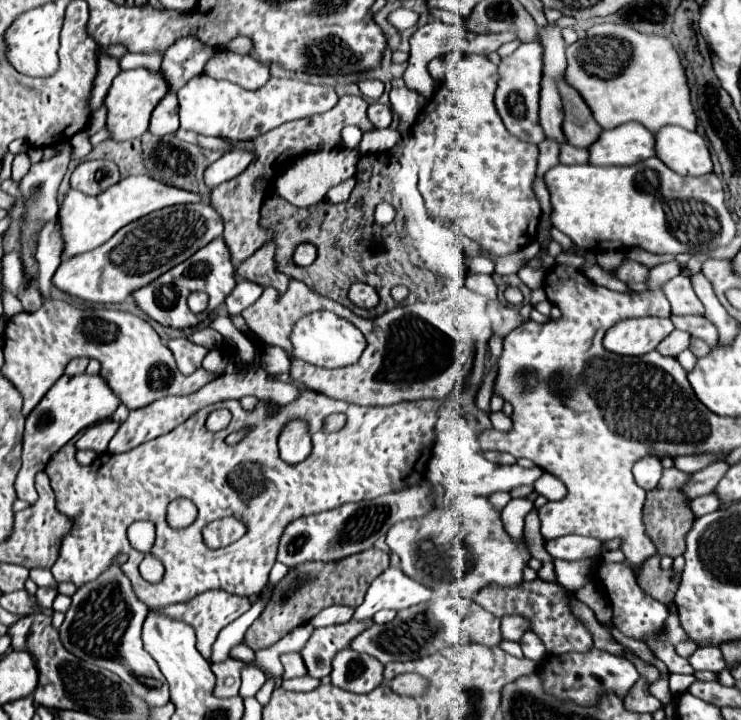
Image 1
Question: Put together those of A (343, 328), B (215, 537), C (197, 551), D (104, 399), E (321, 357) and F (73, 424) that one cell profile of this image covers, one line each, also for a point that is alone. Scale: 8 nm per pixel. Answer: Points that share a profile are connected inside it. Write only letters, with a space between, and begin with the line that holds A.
A E
B
C
D F

